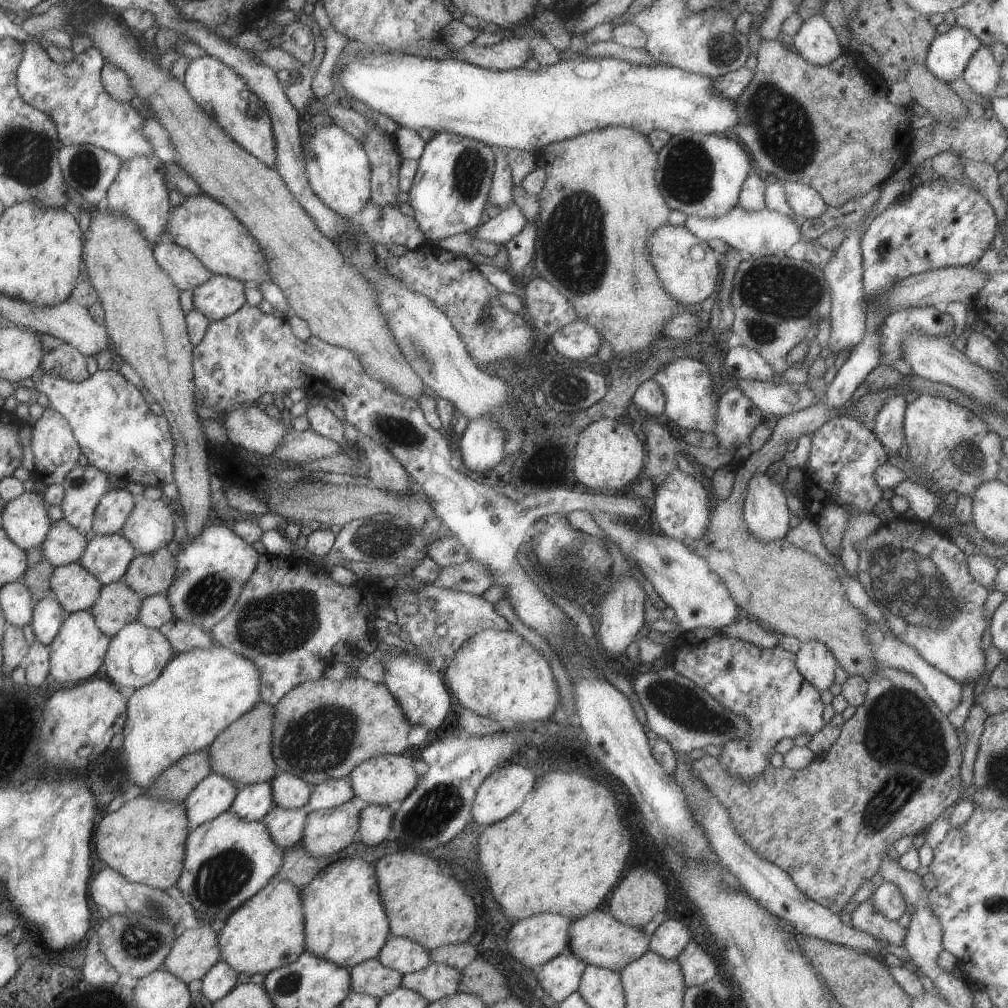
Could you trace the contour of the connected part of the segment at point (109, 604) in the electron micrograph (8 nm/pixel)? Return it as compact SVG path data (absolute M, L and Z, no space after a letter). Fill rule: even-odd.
M119 580L101 588L101 594L89 612L95 618L95 626L105 636L113 638L125 624L137 622L141 602L143 596Z

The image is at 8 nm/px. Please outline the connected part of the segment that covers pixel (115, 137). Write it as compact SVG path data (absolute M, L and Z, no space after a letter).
M39 40L23 42L23 54L17 68L17 90L23 102L45 112L57 126L57 136L63 146L89 144L117 154L121 160L135 156L151 156L151 142L143 136L145 118L141 118L129 104L111 98L103 90L101 70L105 60L97 48L87 48L75 56L73 62L61 66L49 58Z

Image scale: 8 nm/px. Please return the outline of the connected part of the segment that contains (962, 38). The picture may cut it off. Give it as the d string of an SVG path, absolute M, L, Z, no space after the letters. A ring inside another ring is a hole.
M955 24L931 40L925 66L943 82L953 82L965 72L969 58L979 50L981 40L967 28L957 28Z

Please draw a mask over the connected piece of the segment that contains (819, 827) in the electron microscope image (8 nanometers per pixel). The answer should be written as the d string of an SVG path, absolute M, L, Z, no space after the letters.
M891 668L867 672L865 680L869 688L865 700L855 714L845 720L837 742L827 754L815 758L803 770L769 766L763 774L741 780L731 776L717 758L703 756L693 762L695 774L719 800L723 810L729 810L735 834L739 834L751 852L779 866L801 894L835 914L841 914L843 906L851 902L861 882L877 874L889 846L903 836L913 836L917 830L927 830L931 822L959 800L963 784L959 778L961 742L955 736L955 728L947 722L947 714L929 698L925 686L915 676Z

